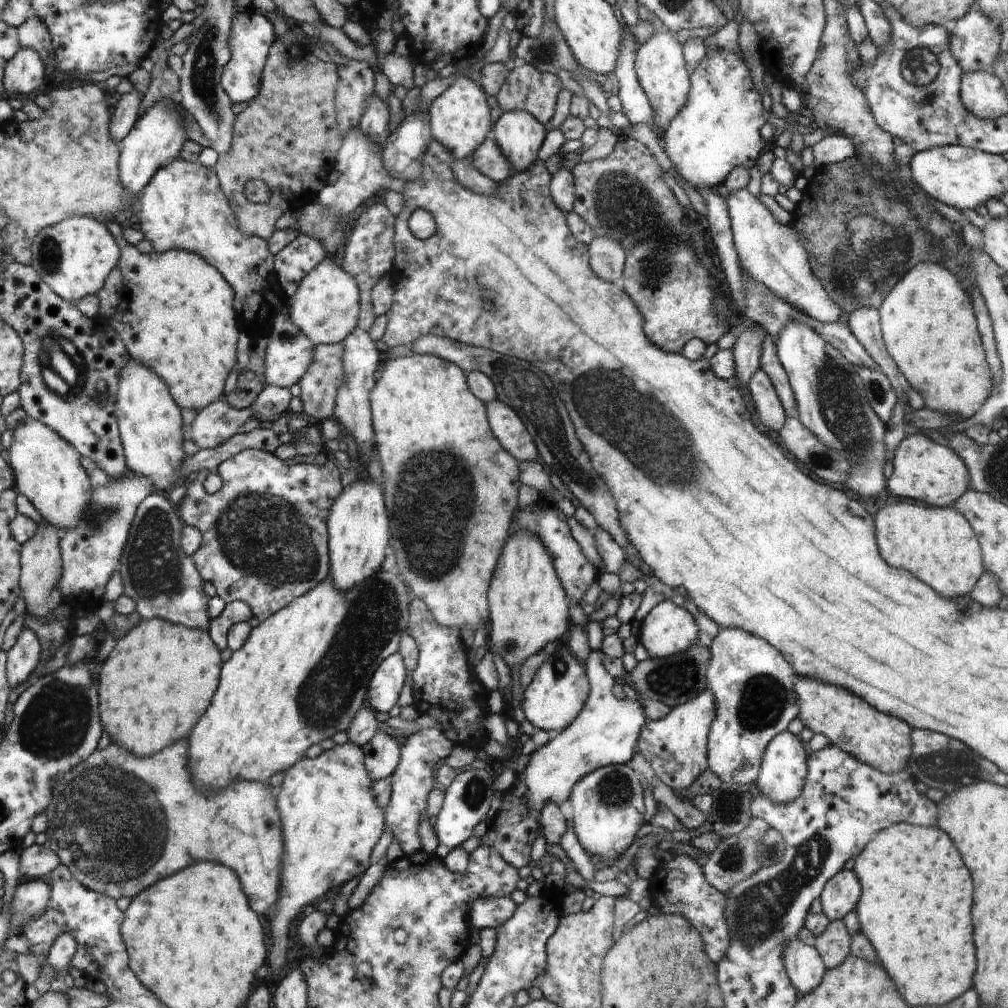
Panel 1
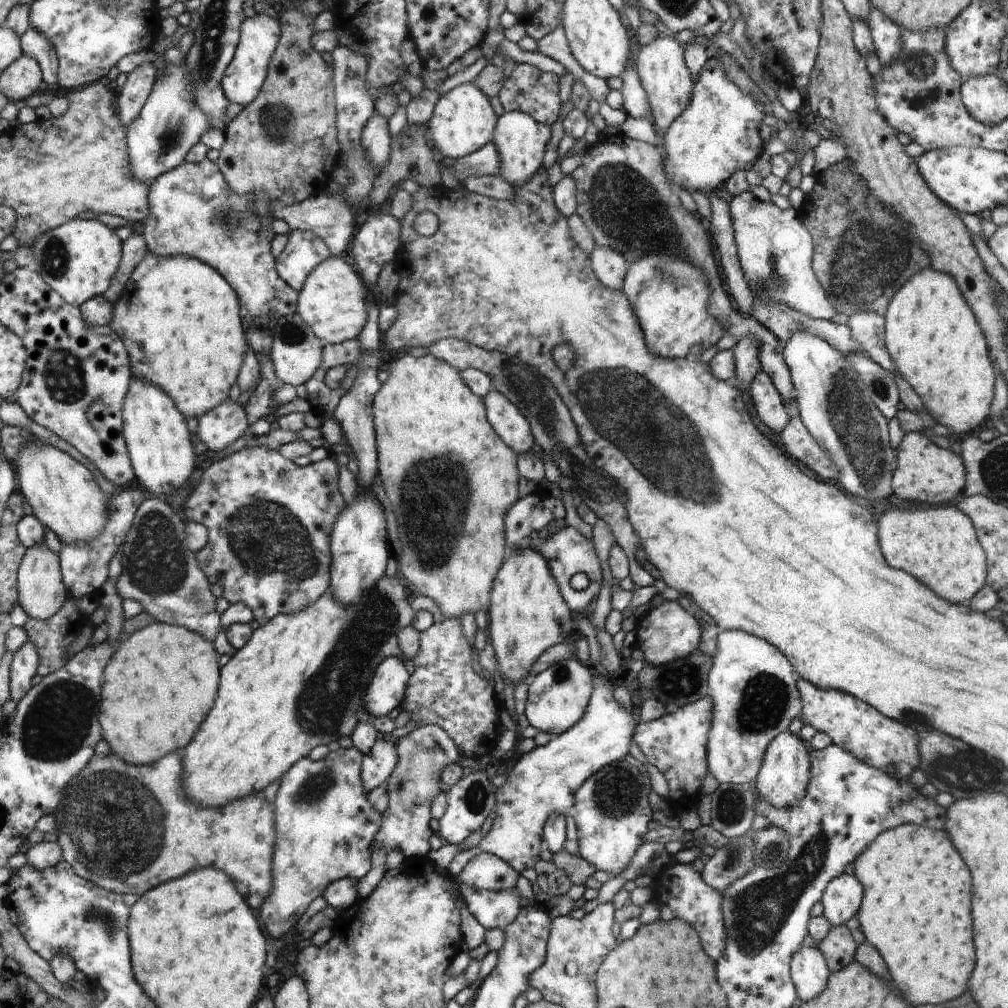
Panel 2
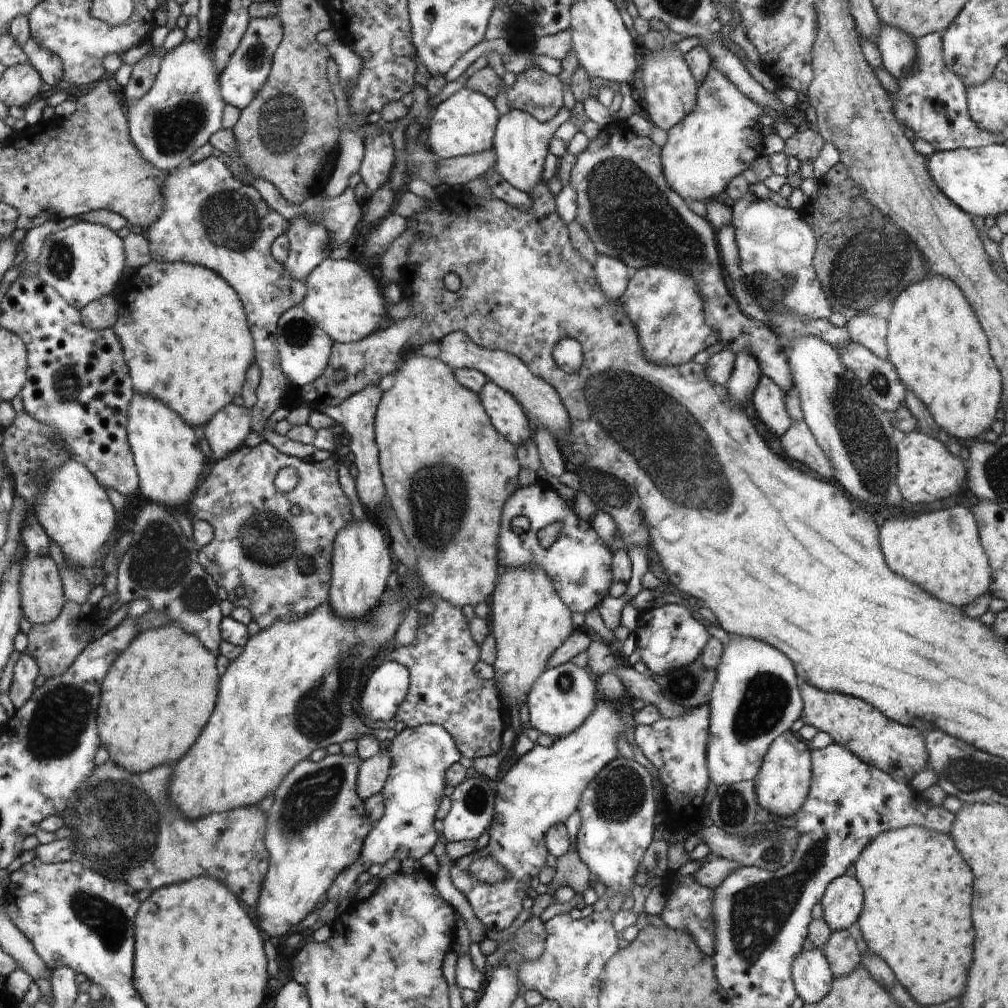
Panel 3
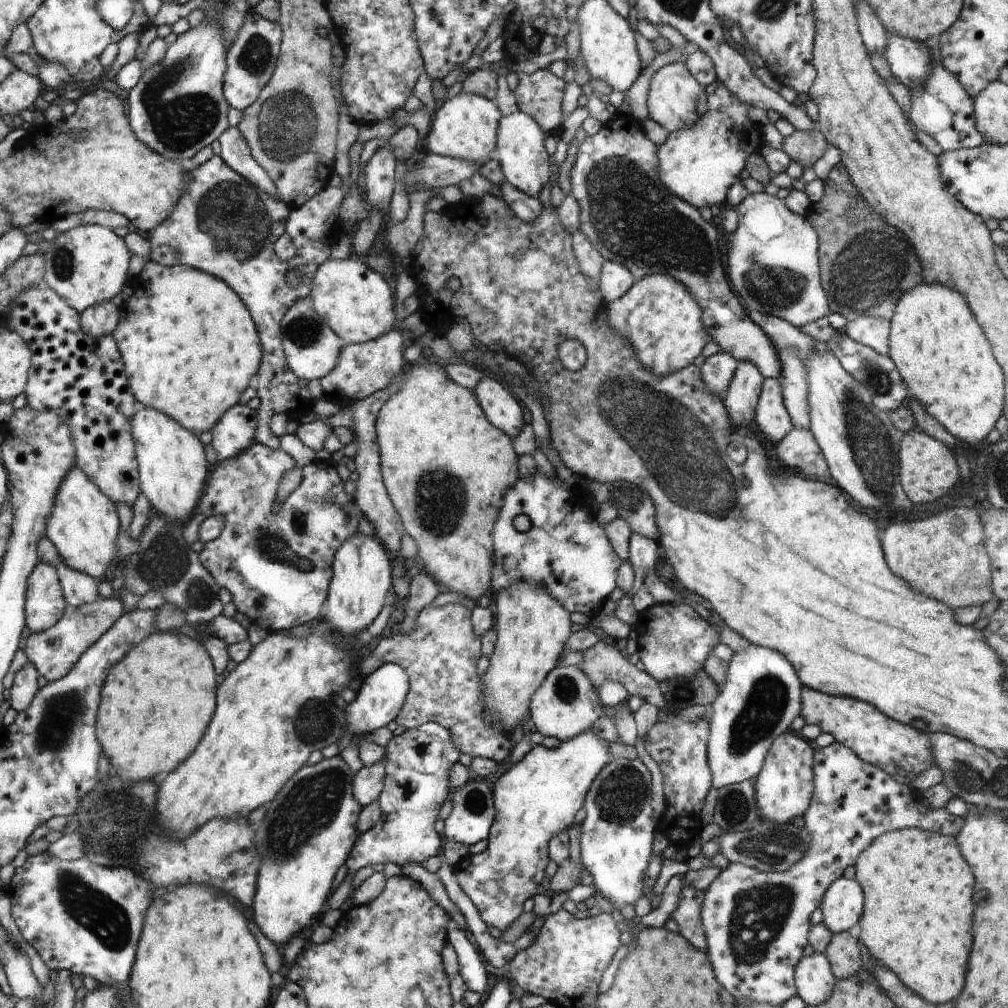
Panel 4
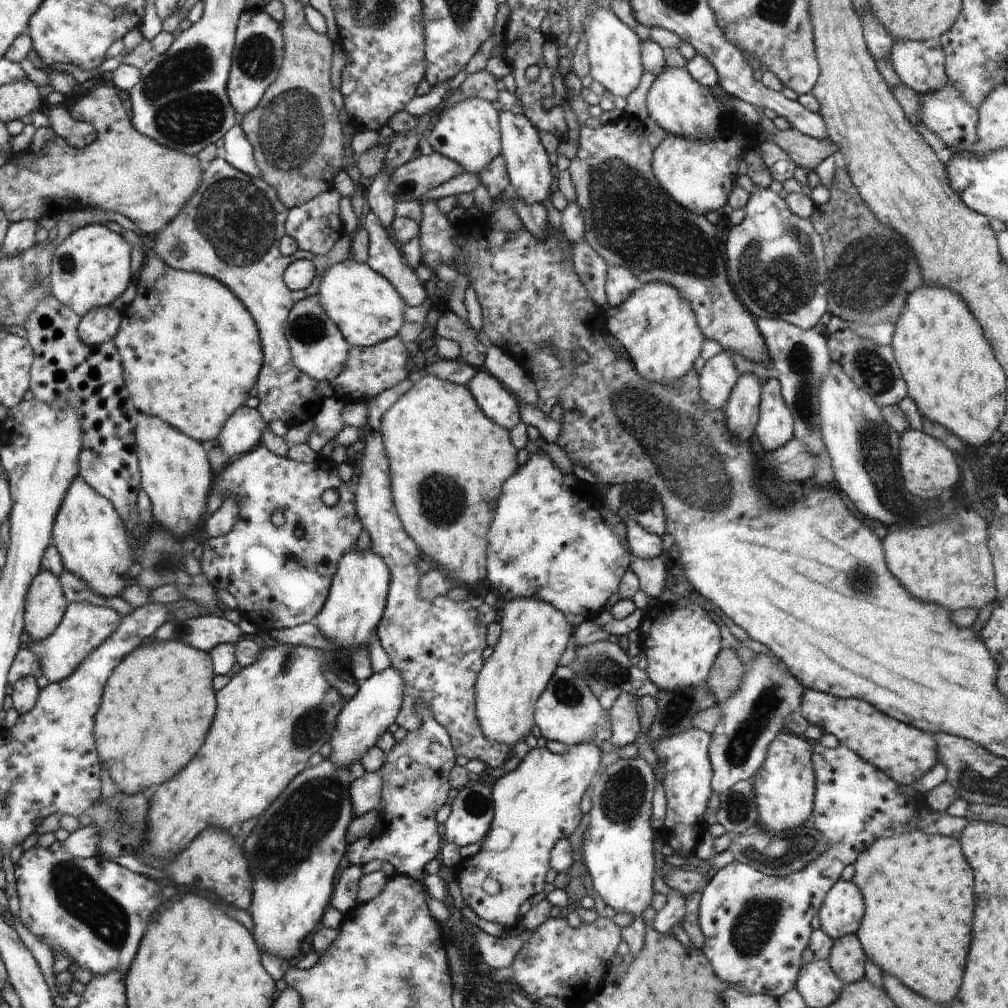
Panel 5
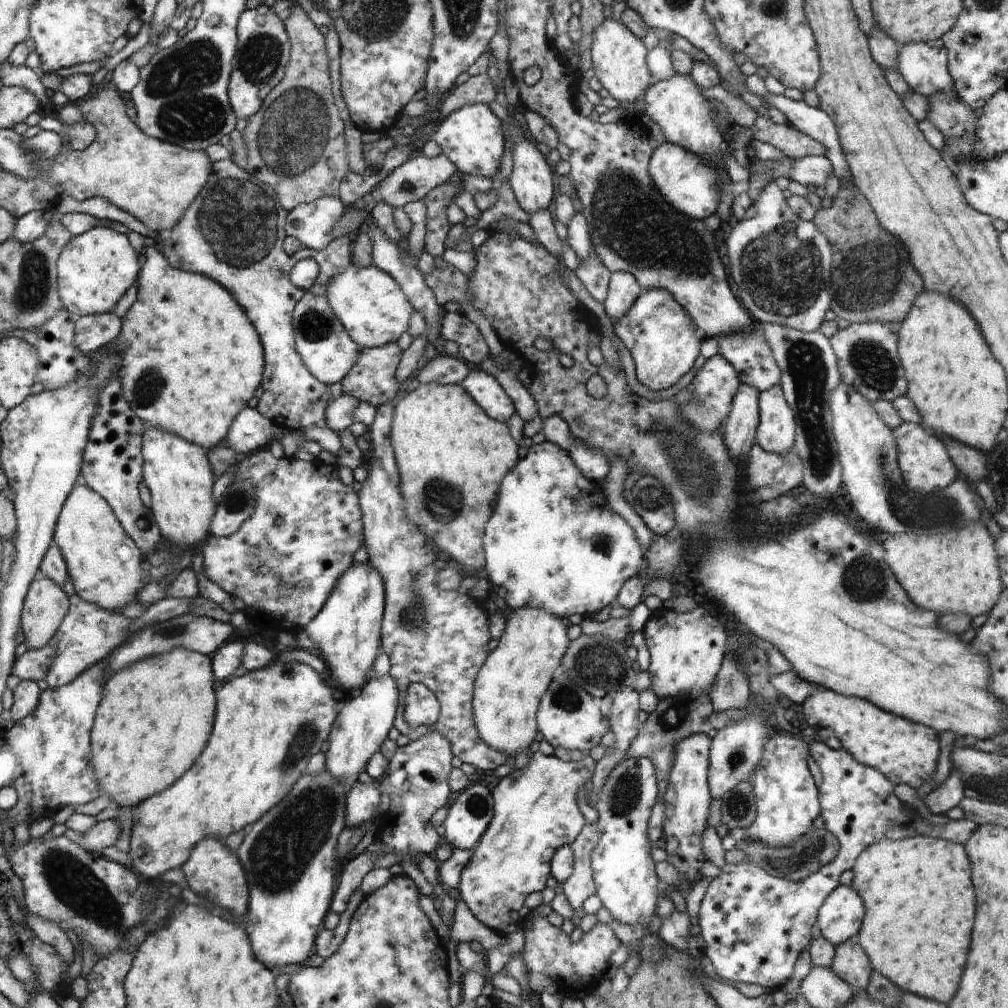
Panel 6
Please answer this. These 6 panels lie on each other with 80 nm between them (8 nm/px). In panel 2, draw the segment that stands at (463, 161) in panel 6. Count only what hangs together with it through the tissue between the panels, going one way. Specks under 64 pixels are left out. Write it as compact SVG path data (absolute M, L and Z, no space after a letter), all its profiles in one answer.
M462 83L444 93L434 105L433 115L425 123L432 132L432 142L436 149L446 159L459 159L460 157L480 150L485 144L492 143L494 128L497 128L496 114L488 102L485 93L472 83Z

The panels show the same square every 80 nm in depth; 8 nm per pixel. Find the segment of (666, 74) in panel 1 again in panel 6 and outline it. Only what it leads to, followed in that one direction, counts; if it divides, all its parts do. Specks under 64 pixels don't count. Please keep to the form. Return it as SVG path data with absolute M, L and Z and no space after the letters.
M676 74L671 79L656 81L650 85L643 100L646 102L644 113L660 126L668 141L710 162L723 154L723 136L712 122L711 104L698 92L698 86L690 76Z

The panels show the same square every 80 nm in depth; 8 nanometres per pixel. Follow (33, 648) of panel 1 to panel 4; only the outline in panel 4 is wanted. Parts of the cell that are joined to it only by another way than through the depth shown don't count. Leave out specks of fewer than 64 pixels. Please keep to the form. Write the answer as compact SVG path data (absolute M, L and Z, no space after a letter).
M30 662L23 665L16 673L15 681L10 686L10 706L16 712L25 711L36 698L36 694L40 690L37 683L38 677L36 668Z

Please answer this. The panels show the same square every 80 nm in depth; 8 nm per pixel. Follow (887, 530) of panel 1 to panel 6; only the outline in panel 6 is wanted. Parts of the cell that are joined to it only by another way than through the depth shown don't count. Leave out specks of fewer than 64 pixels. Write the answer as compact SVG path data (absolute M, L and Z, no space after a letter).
M984 526L950 529L947 534L934 534L934 536L917 537L915 534L901 534L892 536L882 543L888 566L918 608L938 615L964 613L973 619L986 612L989 614L1003 591L995 540Z

